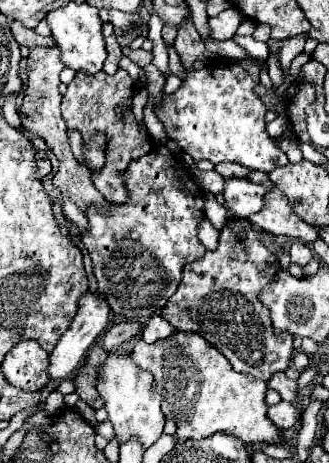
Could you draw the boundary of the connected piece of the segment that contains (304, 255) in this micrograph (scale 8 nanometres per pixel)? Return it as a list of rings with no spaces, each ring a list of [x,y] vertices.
[[[293,241],[291,247],[289,247],[289,255],[291,255],[291,263],[297,263],[299,267],[305,267],[311,257],[313,257],[313,251],[309,245],[301,243],[301,241]]]

